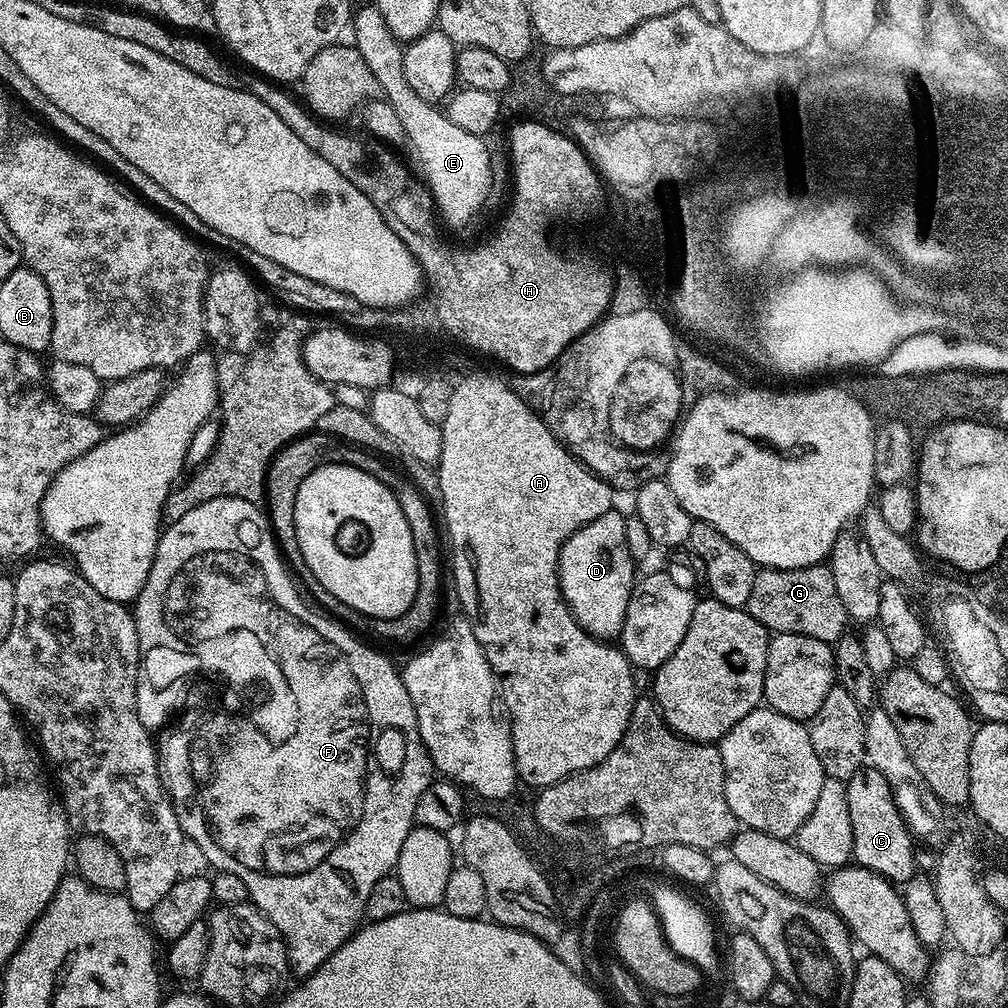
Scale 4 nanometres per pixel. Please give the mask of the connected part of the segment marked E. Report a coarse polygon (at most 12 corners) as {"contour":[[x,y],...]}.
{"contour":[[375,3],[350,36],[402,121],[438,216],[464,228],[492,196],[481,137],[454,126],[404,73]]}

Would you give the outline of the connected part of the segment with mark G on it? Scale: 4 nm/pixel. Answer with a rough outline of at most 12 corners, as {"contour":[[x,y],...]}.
{"contour":[[827,563],[760,568],[746,610],[835,645],[849,627]]}

